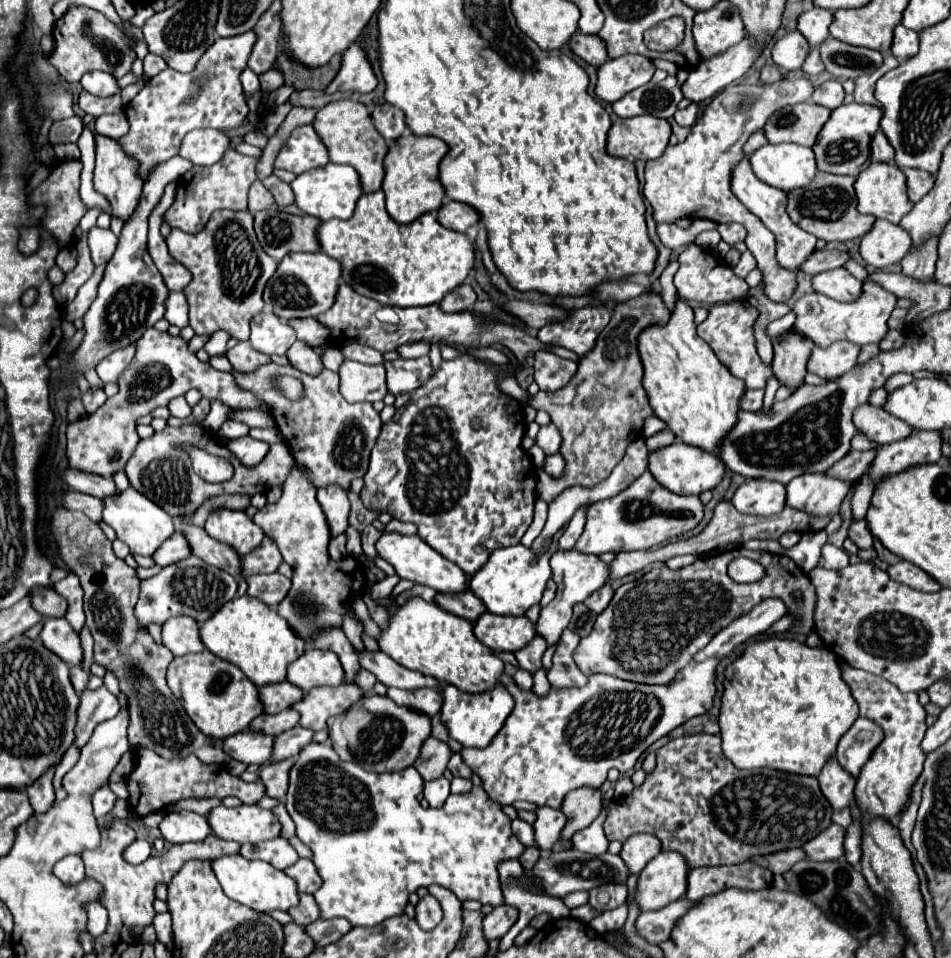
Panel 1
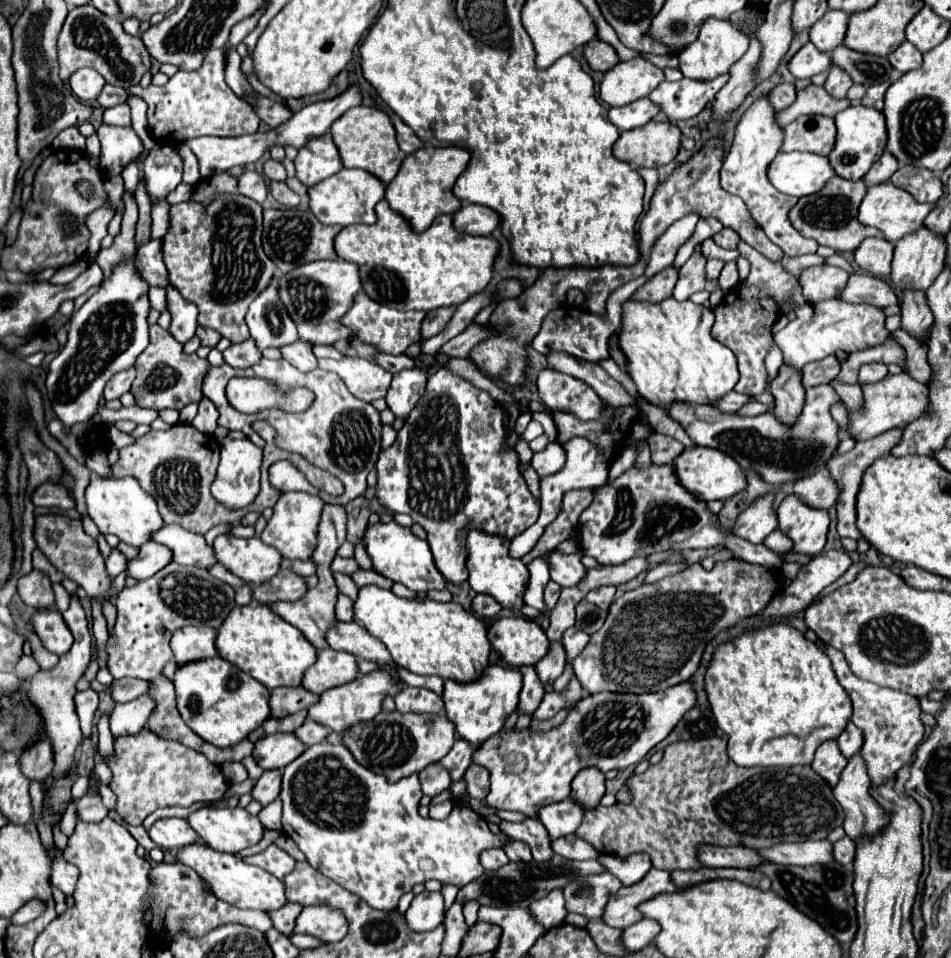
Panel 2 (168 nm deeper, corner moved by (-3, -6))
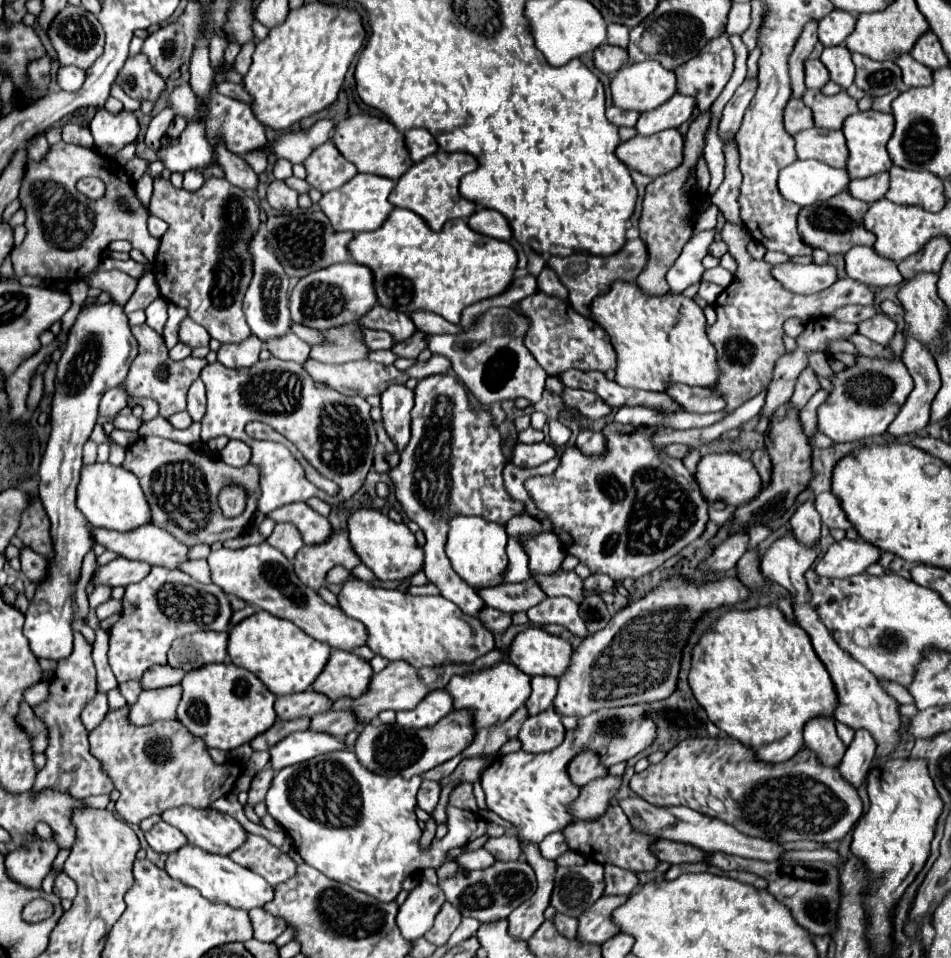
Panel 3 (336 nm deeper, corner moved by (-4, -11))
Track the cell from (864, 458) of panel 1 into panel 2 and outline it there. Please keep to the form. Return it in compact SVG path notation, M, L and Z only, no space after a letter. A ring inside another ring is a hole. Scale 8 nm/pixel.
M819 469L817 473L799 479L799 483L795 483L793 493L809 507L813 509L829 509L835 505L835 495L839 495L839 491L835 491L835 483L831 483L827 469Z

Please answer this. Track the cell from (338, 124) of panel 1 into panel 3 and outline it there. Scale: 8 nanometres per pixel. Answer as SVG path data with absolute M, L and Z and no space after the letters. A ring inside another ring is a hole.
M370 114L348 116L336 124L332 140L336 148L342 152L342 156L348 158L358 172L368 172L398 180L410 168L410 156L404 144L404 136L402 132L396 130L396 126L388 118L378 118Z

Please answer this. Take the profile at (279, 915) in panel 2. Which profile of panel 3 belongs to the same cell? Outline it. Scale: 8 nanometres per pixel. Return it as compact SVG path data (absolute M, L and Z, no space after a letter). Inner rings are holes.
M252 908L250 920L254 926L254 938L262 942L274 942L286 930L286 924L280 920L280 916L272 916L262 908Z

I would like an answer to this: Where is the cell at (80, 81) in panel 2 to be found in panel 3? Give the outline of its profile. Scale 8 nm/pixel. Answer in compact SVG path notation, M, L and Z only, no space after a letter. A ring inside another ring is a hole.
M64 66L58 70L58 84L66 92L78 92L82 88L84 80L86 80L84 70L80 70L76 66Z

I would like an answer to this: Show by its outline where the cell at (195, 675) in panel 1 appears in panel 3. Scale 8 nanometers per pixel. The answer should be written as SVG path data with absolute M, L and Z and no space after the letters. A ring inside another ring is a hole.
M230 662L206 664L188 672L182 680L182 690L178 720L194 736L200 736L208 748L230 752L250 742L254 736L266 732L276 722L276 696L252 672Z

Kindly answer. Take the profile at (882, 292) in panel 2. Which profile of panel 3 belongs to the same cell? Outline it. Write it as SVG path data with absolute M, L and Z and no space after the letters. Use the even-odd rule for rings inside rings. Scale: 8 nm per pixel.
M726 222L720 230L720 236L728 244L728 252L738 262L738 270L734 274L734 282L714 302L718 320L712 326L708 326L706 334L708 334L708 340L716 346L720 372L722 372L716 392L726 400L728 404L726 410L736 410L738 406L754 398L762 388L770 384L774 362L786 352L782 342L784 320L796 316L808 322L820 316L834 314L838 308L844 308L850 304L872 306L876 298L866 284L860 284L858 280L852 280L852 278L840 278L830 288L818 294L810 294L810 296L794 294L786 290L780 282L776 282L776 278L770 274L772 264L768 264L766 260L754 260L748 254L746 246L752 238L748 230L742 228L742 224Z

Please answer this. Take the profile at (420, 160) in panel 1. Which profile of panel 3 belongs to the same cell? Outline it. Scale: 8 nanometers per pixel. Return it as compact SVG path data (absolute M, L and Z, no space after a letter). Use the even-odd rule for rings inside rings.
M436 152L432 156L428 156L424 162L414 164L398 182L396 188L390 194L390 204L398 206L398 208L406 208L412 210L414 214L418 214L432 230L440 232L442 224L446 220L454 220L454 218L468 218L474 210L476 204L468 202L466 198L460 196L458 192L458 184L460 178L468 172L472 172L476 168L476 158L472 154L466 152Z

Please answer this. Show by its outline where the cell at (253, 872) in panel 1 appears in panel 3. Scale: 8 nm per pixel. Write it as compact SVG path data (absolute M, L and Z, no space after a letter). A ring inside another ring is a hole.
M186 844L168 856L166 872L174 880L182 880L184 884L196 888L206 900L212 900L218 904L228 904L228 906L240 908L240 910L262 908L264 904L268 904L268 900L272 900L272 894L274 894L274 886L268 884L262 876L254 874L252 870L248 870L244 866L238 866L228 856L208 854L192 844Z

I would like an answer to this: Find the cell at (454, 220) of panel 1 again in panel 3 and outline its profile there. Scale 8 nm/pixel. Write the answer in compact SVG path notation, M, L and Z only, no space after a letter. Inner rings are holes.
M488 208L476 210L468 218L468 226L474 232L480 232L484 236L492 236L498 240L510 240L512 238L512 230L508 226L508 220L496 210L488 210Z

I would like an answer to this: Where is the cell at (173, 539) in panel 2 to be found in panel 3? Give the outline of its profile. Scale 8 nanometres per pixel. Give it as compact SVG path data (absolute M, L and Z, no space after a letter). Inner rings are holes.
M146 524L132 532L108 532L94 528L94 536L98 544L106 546L106 550L118 552L130 560L148 562L150 566L178 568L188 560L188 546L176 542L170 532L164 532L164 528L154 524Z

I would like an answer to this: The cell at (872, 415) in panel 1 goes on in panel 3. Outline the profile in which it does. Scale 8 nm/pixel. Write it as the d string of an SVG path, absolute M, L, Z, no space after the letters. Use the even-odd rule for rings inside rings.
M812 354L808 362L810 362L812 370L816 372L816 376L822 376L822 378L828 378L828 380L834 376L834 370L830 368L828 358L824 354Z

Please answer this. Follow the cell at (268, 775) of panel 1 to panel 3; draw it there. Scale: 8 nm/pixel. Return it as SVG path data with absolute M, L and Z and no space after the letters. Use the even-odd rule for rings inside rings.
M270 766L254 776L252 786L248 790L248 804L250 806L256 806L258 802L264 802L264 796L268 794L268 788L272 786L272 778L274 778L274 770Z

